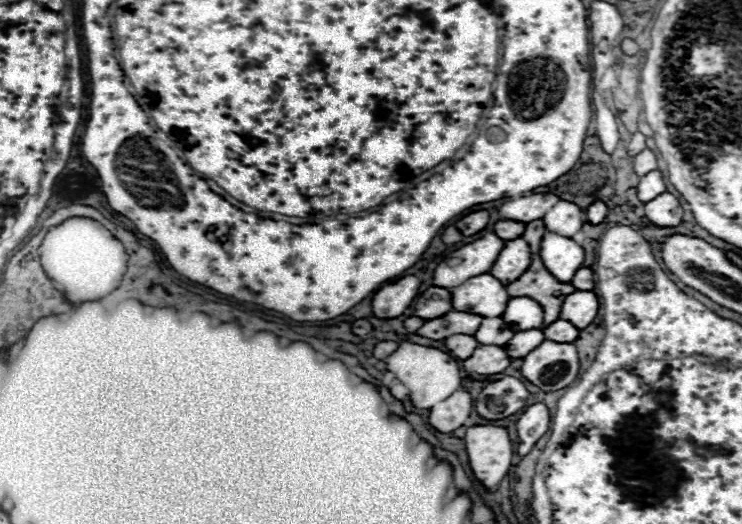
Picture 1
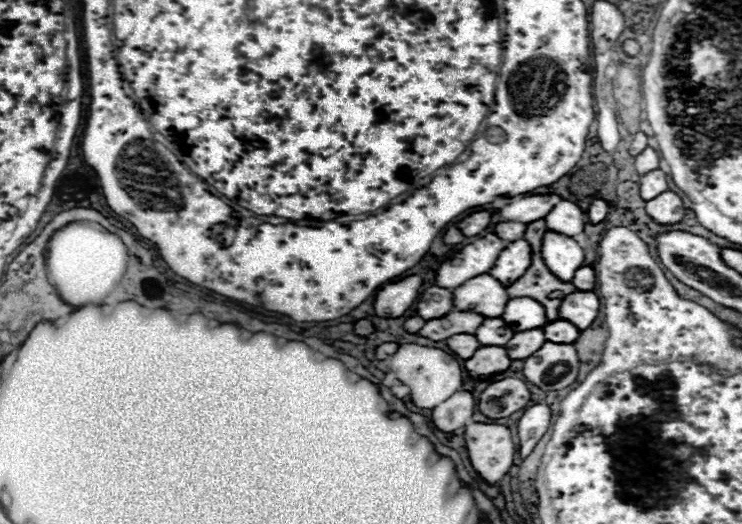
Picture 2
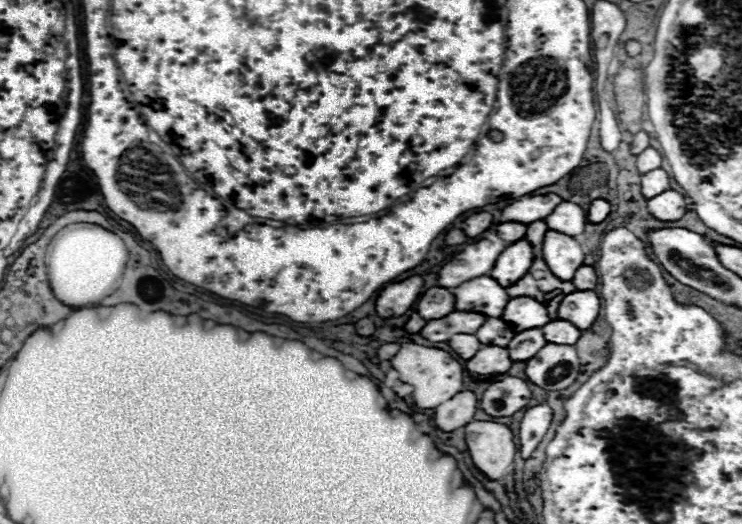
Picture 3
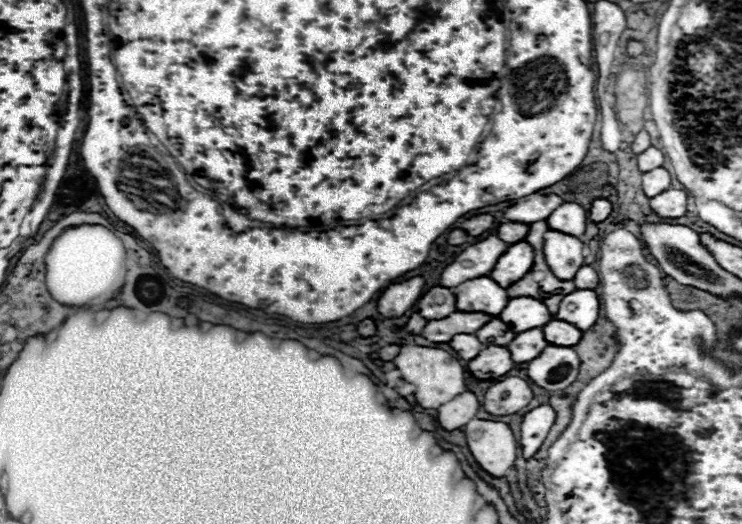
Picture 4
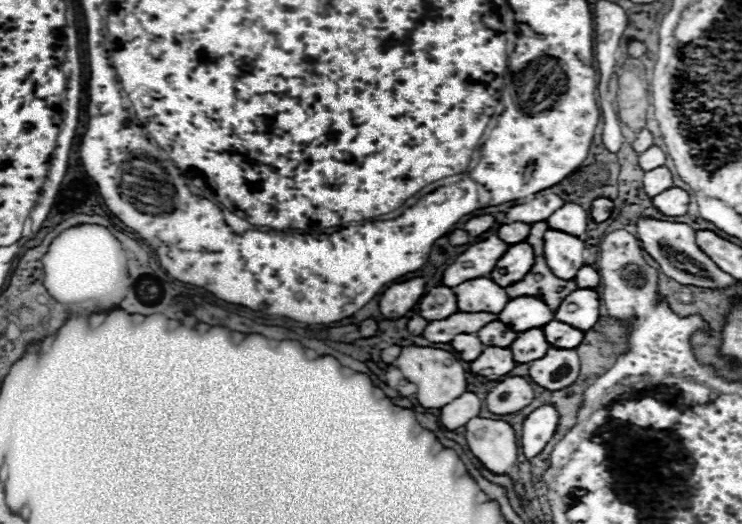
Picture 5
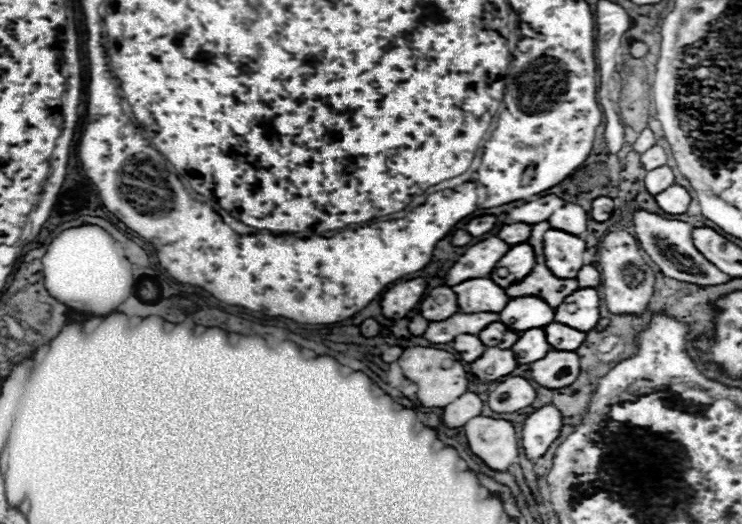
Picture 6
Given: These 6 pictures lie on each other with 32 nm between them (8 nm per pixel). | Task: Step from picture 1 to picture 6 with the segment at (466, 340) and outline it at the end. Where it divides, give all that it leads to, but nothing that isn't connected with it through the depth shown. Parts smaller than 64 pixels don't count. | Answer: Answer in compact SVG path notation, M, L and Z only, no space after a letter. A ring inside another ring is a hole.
M460 334L460 336L454 338L452 344L454 344L454 350L460 354L460 358L462 358L464 362L468 362L468 364L470 364L472 360L480 358L482 352L484 352L484 348L486 348L476 334Z

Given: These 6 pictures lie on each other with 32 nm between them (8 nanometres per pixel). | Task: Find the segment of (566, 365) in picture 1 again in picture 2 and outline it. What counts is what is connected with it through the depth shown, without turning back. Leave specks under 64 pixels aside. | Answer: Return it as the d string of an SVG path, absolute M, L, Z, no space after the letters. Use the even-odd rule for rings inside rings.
M544 342L532 356L524 360L524 376L544 392L562 390L576 382L580 360L574 344Z

